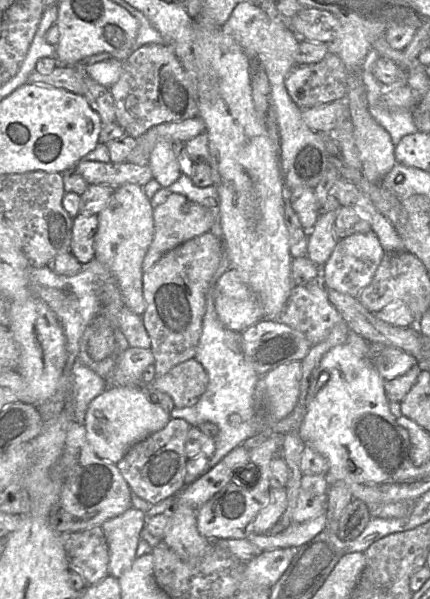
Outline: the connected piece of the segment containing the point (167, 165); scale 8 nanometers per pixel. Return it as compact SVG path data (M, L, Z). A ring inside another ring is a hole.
M165 139L155 144L147 159L147 164L152 171L152 178L164 188L168 188L181 175L173 144Z

